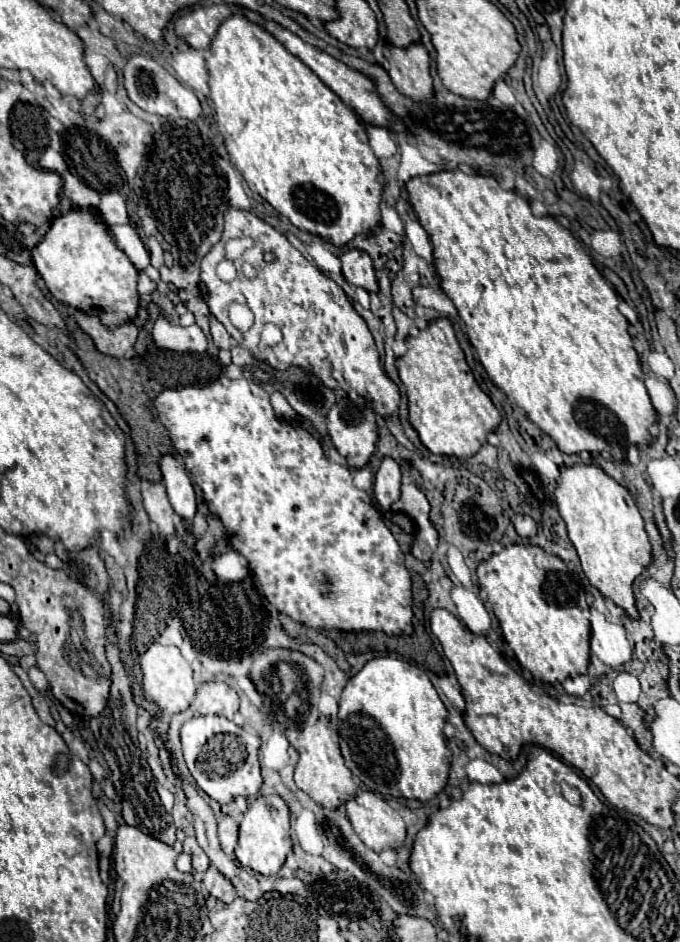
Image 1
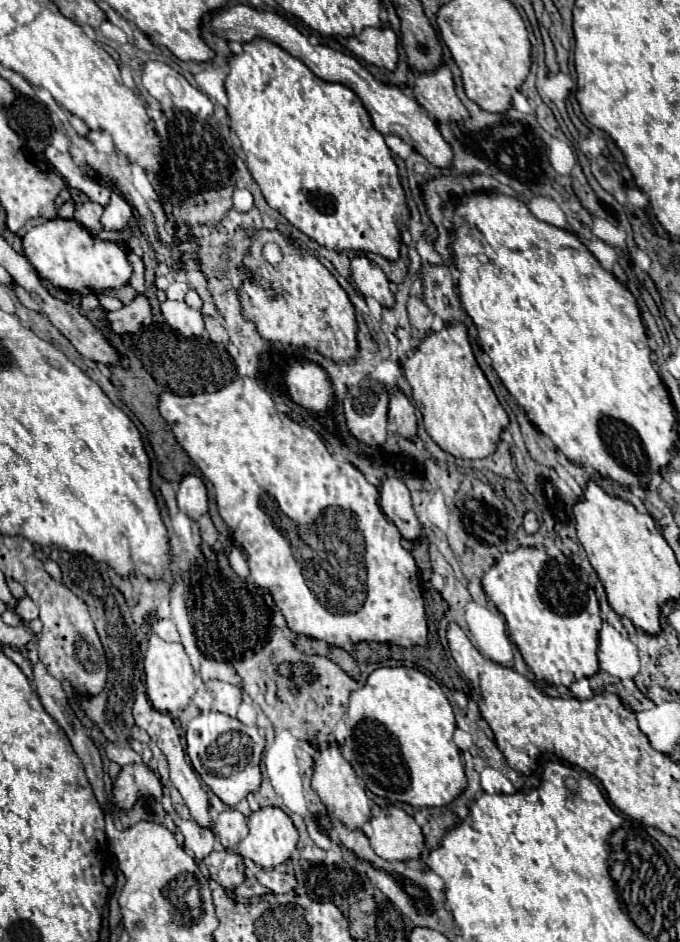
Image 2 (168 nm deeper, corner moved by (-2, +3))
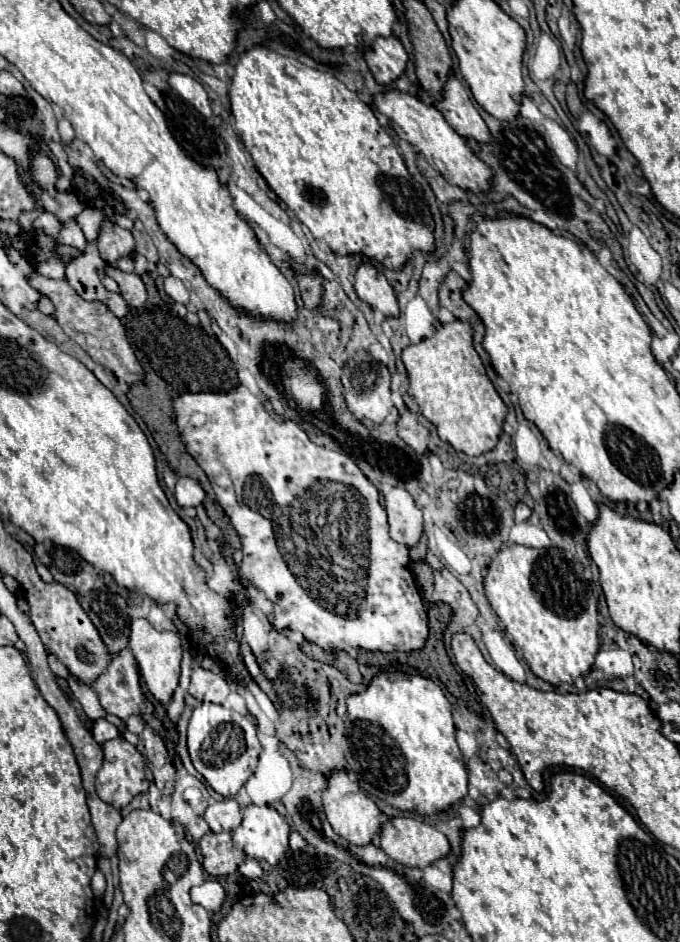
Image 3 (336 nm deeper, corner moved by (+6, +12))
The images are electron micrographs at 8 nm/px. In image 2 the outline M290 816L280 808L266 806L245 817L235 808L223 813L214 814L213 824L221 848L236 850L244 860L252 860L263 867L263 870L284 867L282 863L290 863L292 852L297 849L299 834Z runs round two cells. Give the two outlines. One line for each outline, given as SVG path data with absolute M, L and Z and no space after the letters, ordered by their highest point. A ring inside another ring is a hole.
M266 806L251 813L247 817L249 832L247 837L238 843L236 852L244 860L252 860L263 867L263 870L284 867L282 863L290 863L292 852L297 849L299 834L290 816L280 808Z
M235 808L214 814L213 824L221 848L236 850L238 843L249 832L247 818Z

